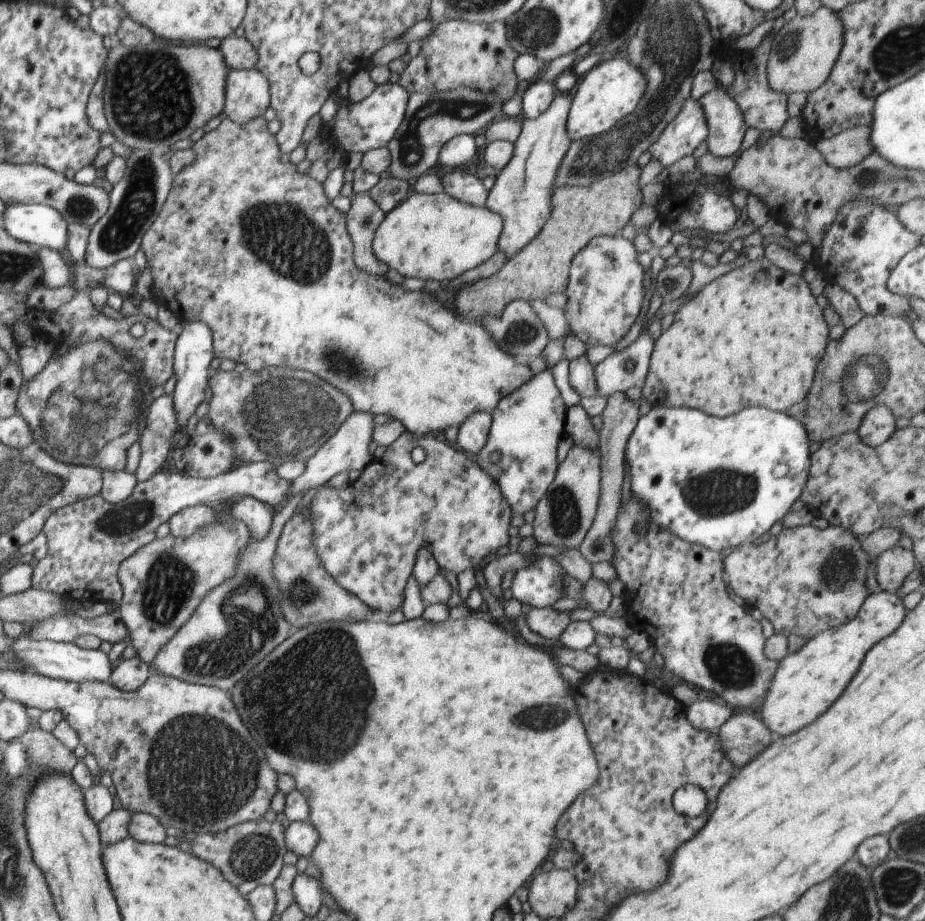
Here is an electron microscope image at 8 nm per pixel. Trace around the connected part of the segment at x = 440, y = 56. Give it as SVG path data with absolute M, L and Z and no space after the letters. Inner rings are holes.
M448 19L432 30L418 56L411 58L399 76L399 83L410 95L440 94L440 91L469 86L482 92L494 91L507 102L520 81L514 73L514 60L518 56L507 38L505 22L473 23Z

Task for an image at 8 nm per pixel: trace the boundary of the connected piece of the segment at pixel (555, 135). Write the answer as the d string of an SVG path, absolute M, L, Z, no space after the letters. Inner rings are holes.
M574 90L570 93L557 92L552 104L537 119L522 118L521 133L515 142L511 161L498 172L492 190L487 192L485 205L502 218L503 229L497 252L503 253L508 260L520 252L550 218L553 184L571 145L565 128L573 96Z

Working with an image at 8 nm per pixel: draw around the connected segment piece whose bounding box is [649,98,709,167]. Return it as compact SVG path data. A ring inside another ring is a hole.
M688 99L680 109L678 116L662 131L658 140L649 148L653 160L659 160L664 167L674 164L683 156L692 155L696 147L706 140L708 134L706 114L702 104L697 100Z

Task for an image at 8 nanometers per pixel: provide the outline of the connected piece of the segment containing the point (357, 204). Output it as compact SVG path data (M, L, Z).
M368 192L351 197L350 210L346 214L347 231L353 242L353 259L360 271L384 277L389 266L382 262L373 251L373 238L377 226L386 213L370 197Z

